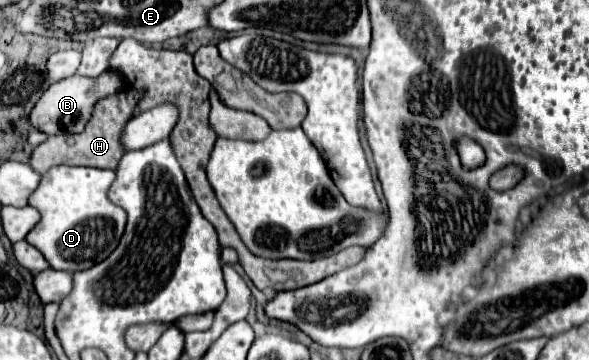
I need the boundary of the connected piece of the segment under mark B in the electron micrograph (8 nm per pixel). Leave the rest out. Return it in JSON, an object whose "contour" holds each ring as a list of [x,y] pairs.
{"contour":[[[106,71],[98,79],[88,79],[88,77],[82,77],[82,75],[72,75],[72,77],[60,79],[56,83],[52,83],[42,93],[42,97],[36,101],[34,109],[30,111],[30,125],[34,129],[46,133],[46,135],[80,133],[84,129],[84,125],[88,123],[88,119],[90,119],[90,113],[92,113],[92,107],[94,107],[96,99],[112,95],[120,89],[124,89],[124,81],[114,71]]]}

